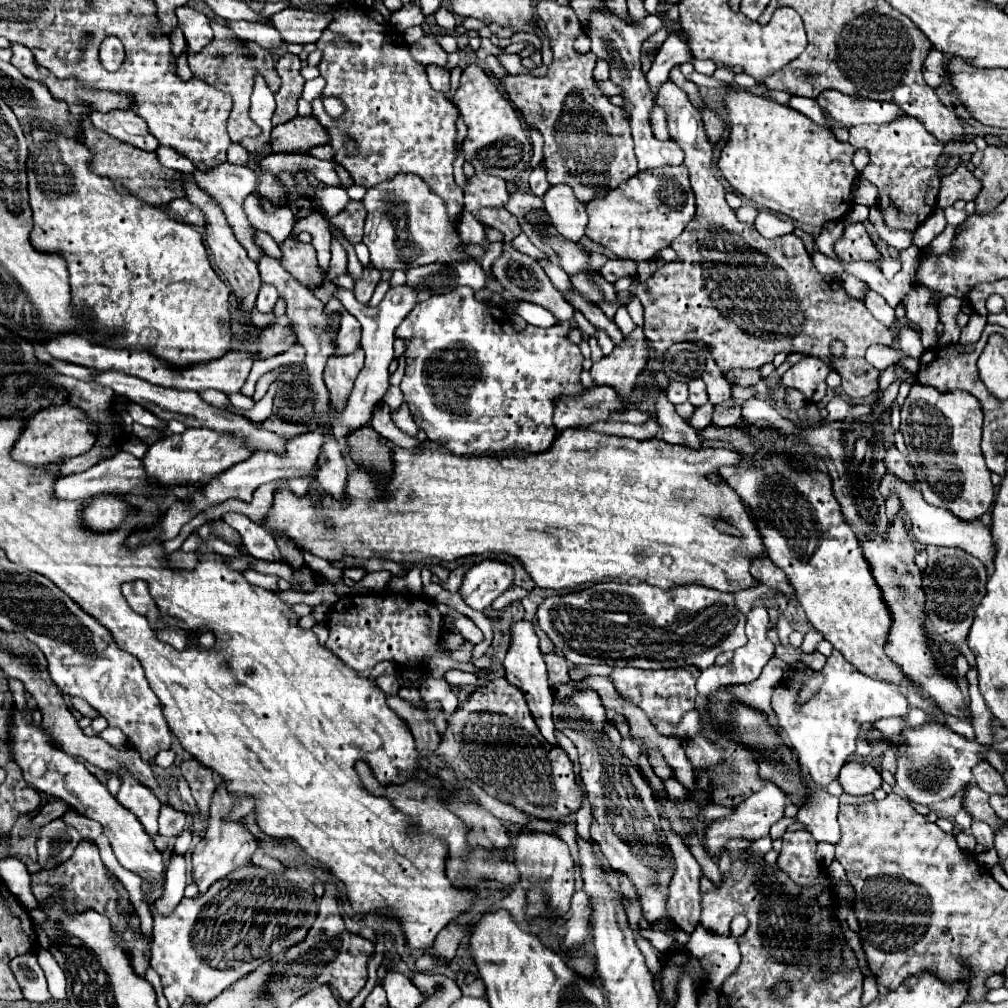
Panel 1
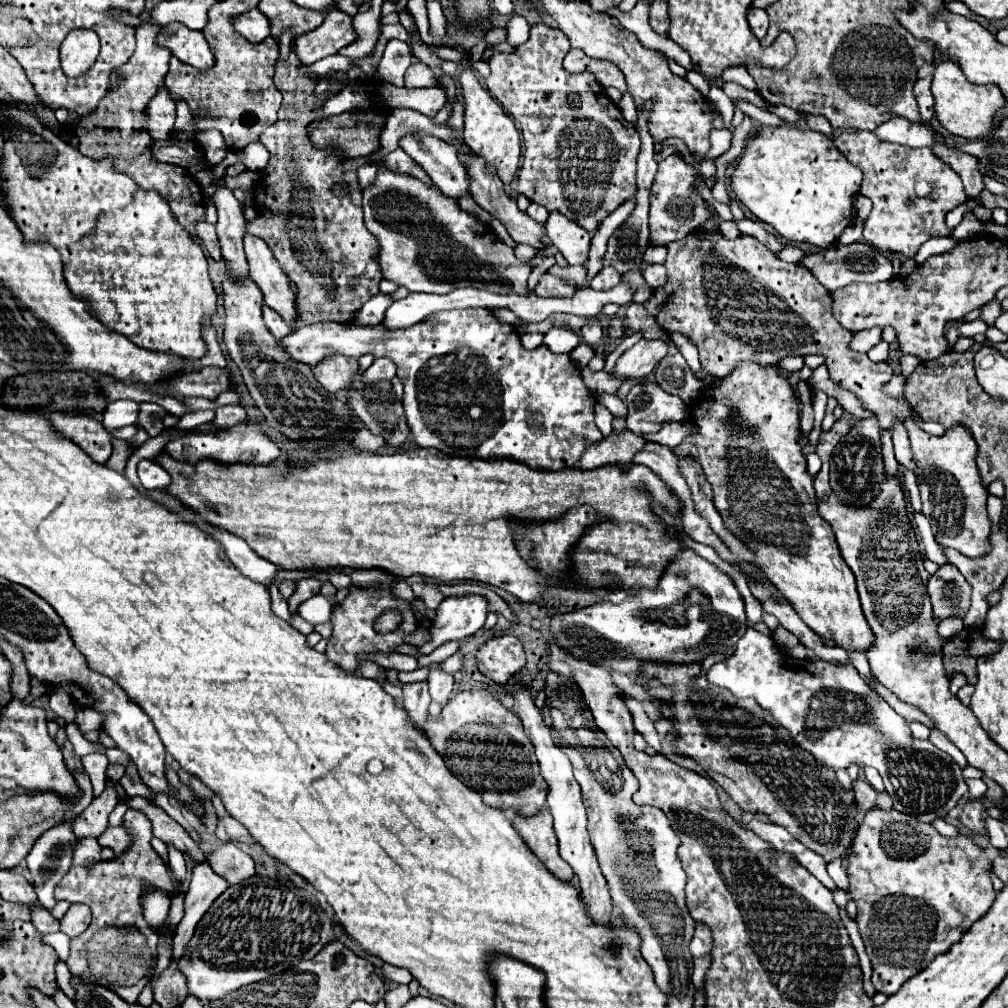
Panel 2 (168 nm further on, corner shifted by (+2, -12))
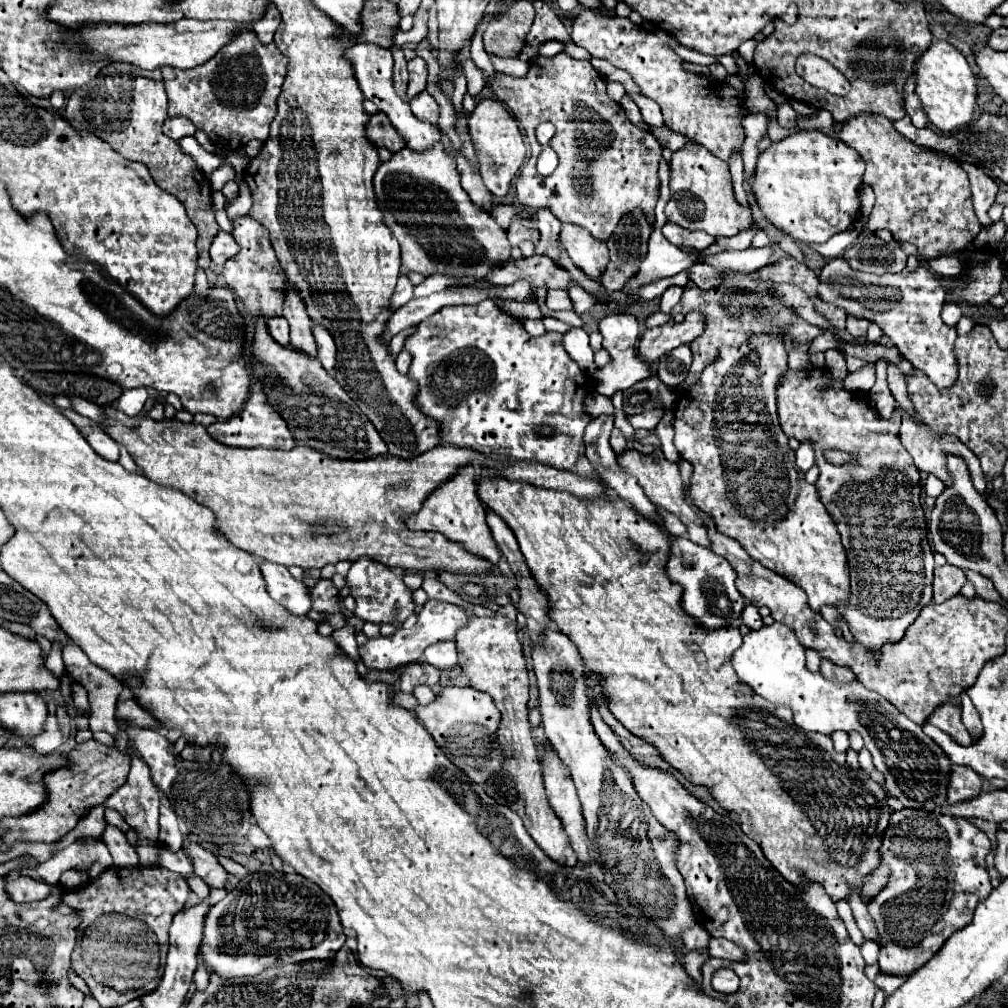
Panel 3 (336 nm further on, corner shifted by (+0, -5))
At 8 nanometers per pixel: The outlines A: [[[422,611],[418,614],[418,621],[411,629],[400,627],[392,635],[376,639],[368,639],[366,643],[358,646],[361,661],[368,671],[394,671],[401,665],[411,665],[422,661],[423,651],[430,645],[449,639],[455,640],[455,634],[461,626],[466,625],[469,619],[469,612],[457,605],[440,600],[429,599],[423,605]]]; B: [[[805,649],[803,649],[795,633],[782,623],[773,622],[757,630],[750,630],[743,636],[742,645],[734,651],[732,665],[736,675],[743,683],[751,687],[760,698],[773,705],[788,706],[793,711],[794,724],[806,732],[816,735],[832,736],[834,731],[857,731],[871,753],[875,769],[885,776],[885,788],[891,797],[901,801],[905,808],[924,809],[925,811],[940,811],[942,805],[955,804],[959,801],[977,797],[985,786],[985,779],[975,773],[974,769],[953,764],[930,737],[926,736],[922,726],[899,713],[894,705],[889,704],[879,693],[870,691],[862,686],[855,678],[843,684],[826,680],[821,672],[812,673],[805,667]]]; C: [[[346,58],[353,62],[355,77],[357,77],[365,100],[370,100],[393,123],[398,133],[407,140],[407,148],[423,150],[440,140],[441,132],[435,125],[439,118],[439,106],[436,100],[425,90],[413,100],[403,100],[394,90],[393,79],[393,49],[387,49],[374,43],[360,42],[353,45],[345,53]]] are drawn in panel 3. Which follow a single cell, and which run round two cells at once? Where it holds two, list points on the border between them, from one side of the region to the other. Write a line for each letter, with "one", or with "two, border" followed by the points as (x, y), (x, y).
A: one
B: two, border (952, 763), (946, 786), (947, 803)
C: two, border (409, 100), (410, 111), (419, 120), (434, 125)

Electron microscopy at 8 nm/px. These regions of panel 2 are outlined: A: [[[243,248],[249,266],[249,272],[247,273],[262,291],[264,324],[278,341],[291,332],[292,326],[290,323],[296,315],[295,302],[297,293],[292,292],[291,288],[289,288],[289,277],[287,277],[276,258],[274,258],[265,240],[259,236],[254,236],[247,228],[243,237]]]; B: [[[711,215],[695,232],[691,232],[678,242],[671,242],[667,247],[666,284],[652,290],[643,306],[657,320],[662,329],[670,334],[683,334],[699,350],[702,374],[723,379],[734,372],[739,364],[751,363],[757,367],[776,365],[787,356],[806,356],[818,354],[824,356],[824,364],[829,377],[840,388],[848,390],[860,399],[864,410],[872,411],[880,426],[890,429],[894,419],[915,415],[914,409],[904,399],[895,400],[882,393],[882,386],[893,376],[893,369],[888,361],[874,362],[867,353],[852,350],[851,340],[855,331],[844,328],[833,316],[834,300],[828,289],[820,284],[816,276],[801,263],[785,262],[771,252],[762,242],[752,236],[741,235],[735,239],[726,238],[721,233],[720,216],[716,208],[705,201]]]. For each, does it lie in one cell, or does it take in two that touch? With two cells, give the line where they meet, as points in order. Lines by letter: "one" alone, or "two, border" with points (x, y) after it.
A: two, border (263, 305), (268, 305), (274, 309), (289, 324)
B: one

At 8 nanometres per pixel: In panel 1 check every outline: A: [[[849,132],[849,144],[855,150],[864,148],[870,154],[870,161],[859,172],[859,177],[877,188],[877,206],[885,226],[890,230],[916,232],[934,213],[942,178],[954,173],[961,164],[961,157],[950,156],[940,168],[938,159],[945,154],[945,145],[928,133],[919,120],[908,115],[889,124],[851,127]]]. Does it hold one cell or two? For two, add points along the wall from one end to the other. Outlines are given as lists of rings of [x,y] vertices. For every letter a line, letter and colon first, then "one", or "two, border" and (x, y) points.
A: one

